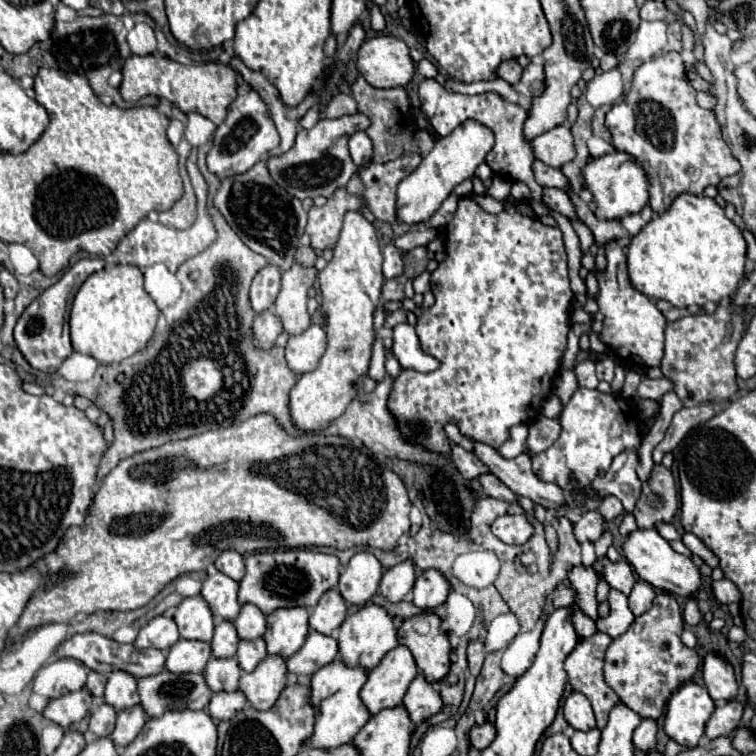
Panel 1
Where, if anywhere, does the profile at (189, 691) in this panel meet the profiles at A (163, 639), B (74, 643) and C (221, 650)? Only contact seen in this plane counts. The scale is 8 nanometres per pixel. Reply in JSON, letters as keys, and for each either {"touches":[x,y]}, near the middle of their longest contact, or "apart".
{"A":"apart","B":{"touches":[151,675]},"C":"apart"}

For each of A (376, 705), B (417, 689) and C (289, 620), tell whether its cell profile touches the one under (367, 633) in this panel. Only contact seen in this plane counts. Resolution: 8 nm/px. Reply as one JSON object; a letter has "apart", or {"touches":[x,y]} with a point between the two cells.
{"A":{"touches":[383,656]},"B":"apart","C":"apart"}

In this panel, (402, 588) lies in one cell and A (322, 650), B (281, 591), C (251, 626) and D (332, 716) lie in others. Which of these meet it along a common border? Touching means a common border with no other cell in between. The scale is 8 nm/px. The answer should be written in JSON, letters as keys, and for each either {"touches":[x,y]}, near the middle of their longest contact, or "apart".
{"A":"apart","B":"apart","C":"apart","D":"apart"}

